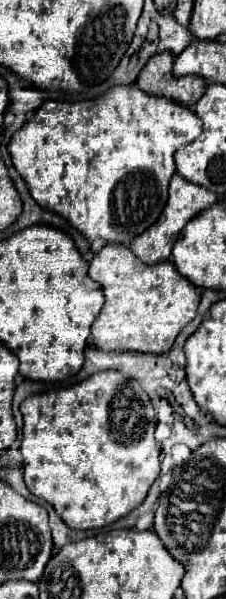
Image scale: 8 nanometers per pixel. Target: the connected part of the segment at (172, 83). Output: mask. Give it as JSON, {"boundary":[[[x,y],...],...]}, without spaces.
{"boundary":[[[162,52],[160,56],[152,56],[148,64],[142,68],[136,86],[152,96],[162,96],[168,100],[174,100],[178,104],[184,104],[192,110],[192,106],[200,100],[204,94],[206,82],[204,78],[174,78],[172,76],[172,60],[174,56],[170,52]]]}

